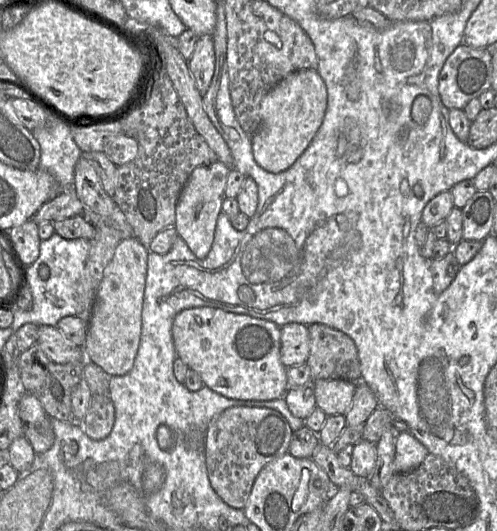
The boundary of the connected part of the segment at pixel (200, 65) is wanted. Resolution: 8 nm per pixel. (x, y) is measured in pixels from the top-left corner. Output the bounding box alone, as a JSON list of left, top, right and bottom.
[188,35,215,95]

